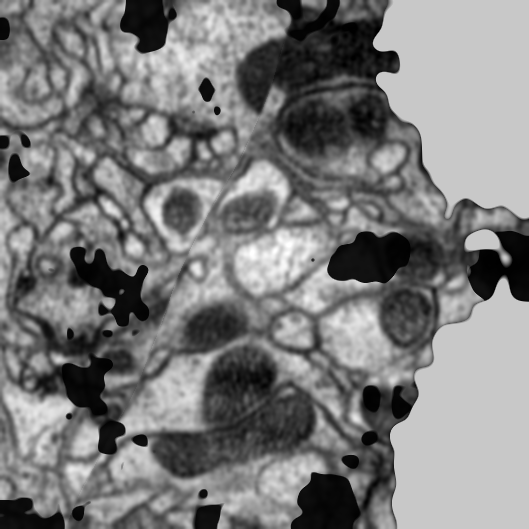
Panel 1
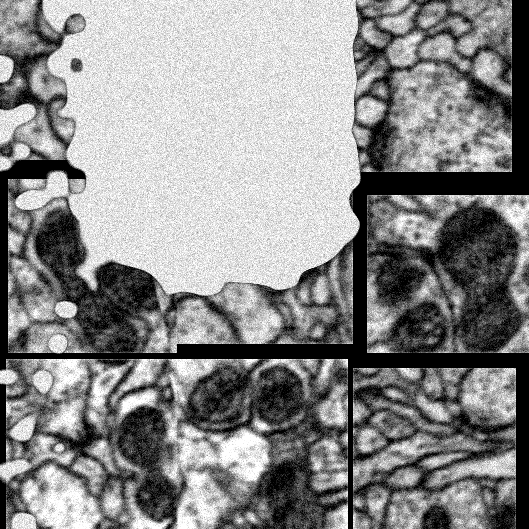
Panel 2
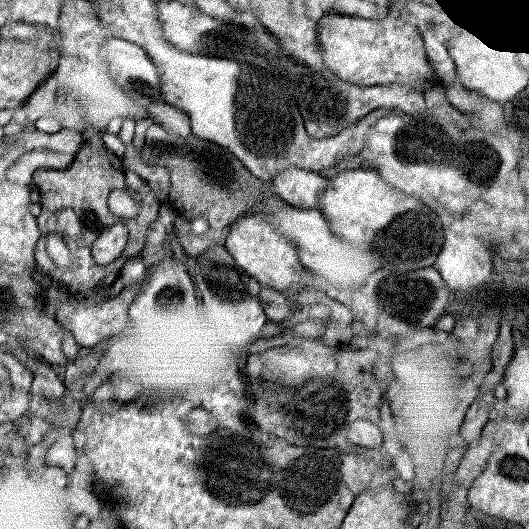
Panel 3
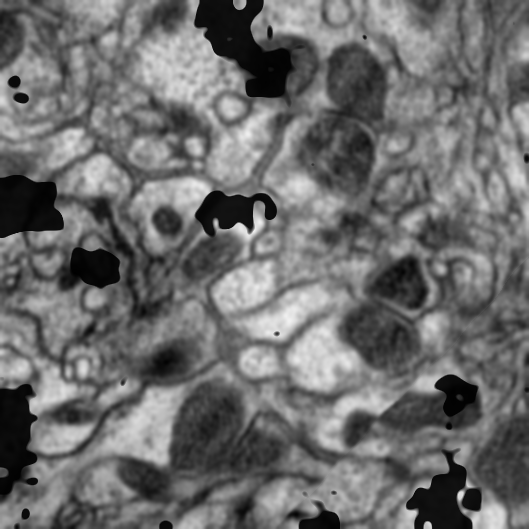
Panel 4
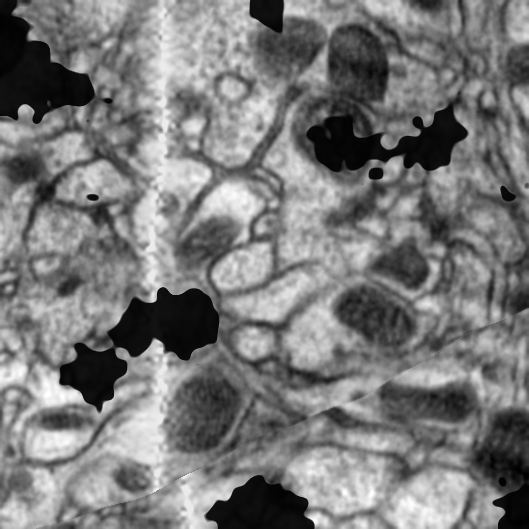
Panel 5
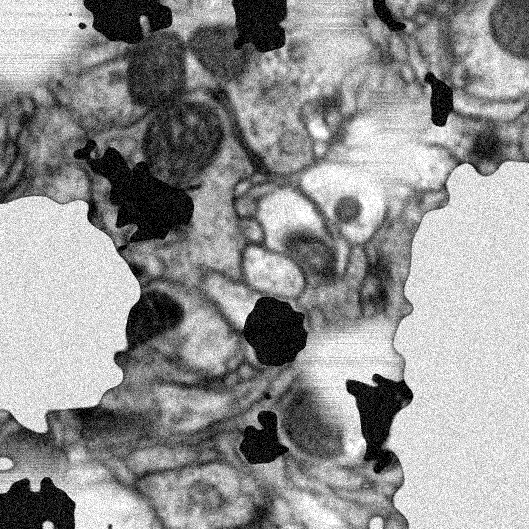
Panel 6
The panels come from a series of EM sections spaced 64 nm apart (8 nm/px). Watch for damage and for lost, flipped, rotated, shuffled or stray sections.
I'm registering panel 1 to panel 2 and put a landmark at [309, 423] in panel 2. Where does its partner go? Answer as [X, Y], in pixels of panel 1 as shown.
[448, 232]

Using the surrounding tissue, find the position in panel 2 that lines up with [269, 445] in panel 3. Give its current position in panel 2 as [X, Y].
[454, 282]

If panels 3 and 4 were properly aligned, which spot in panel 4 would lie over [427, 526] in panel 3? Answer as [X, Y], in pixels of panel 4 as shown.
[478, 70]

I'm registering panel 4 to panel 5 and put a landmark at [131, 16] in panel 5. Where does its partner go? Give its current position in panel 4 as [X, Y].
[129, 11]

